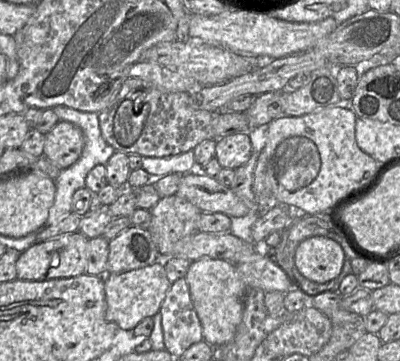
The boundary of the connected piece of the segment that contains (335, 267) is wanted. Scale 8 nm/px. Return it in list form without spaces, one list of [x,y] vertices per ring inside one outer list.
[[[313,236],[296,248],[294,261],[298,272],[309,281],[323,284],[339,276],[345,254],[341,245],[330,237]]]

